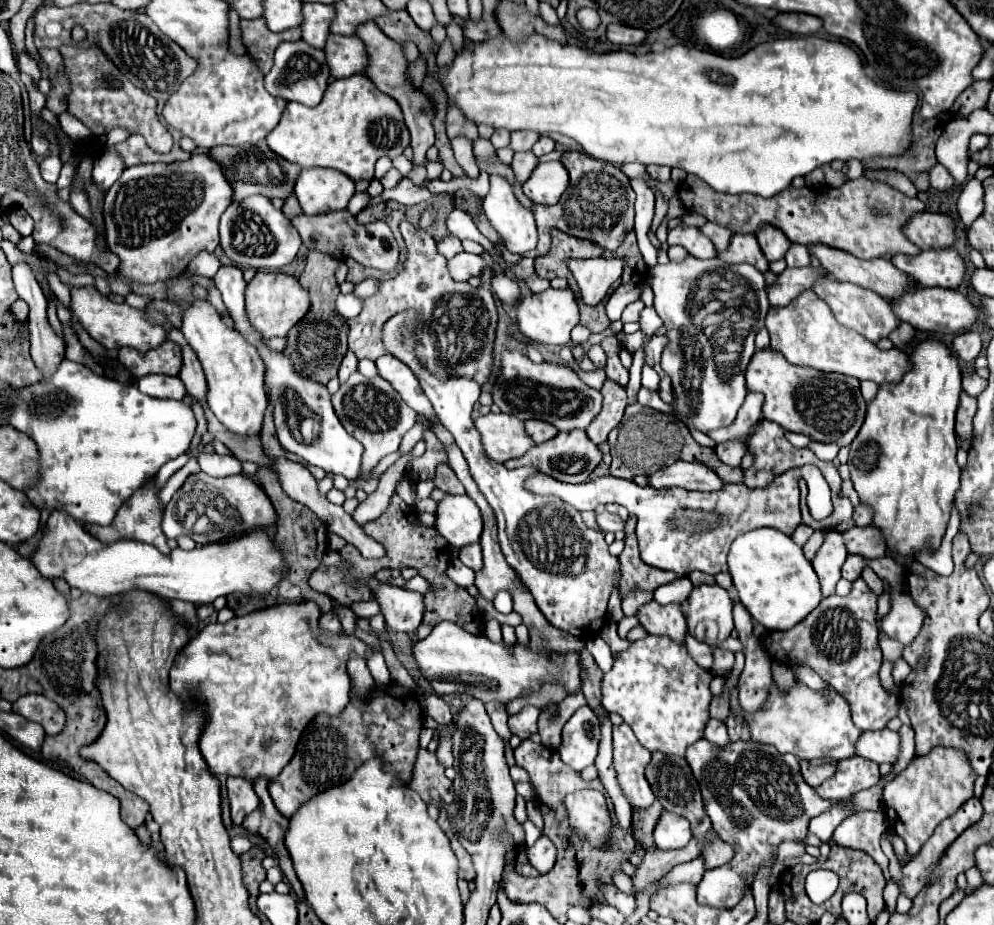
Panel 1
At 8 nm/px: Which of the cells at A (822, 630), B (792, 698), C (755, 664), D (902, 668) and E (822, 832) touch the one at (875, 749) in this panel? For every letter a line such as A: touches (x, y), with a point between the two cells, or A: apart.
A: touches (873, 730)
B: touches (856, 743)
C: apart
D: apart
E: apart

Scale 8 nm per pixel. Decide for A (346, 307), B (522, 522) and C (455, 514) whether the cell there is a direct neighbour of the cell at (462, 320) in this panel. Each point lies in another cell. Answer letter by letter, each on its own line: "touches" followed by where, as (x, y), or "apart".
A: touches (359, 312)
B: touches (417, 355)
C: apart

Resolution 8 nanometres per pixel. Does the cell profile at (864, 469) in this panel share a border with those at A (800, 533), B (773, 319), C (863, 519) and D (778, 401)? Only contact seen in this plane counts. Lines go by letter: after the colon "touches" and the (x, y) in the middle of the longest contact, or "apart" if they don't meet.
A: apart
B: touches (902, 377)
C: touches (871, 509)
D: touches (861, 426)

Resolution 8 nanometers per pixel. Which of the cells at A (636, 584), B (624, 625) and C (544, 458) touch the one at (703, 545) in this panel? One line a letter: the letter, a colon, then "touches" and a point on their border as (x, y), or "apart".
A: touches (652, 565)
B: apart
C: touches (563, 481)

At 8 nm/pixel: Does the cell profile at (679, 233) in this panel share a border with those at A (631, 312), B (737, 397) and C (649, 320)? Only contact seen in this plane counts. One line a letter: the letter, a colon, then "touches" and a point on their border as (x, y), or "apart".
A: apart
B: touches (701, 258)
C: apart

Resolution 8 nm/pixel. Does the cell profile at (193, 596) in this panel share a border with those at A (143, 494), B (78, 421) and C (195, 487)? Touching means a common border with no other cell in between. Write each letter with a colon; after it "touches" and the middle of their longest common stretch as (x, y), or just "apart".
A: touches (123, 539)
B: touches (67, 513)
C: touches (233, 539)

